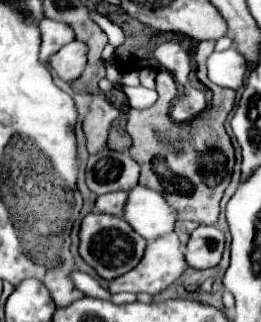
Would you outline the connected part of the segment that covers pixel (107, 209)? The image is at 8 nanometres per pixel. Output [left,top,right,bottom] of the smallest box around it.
[95,191,127,217]

